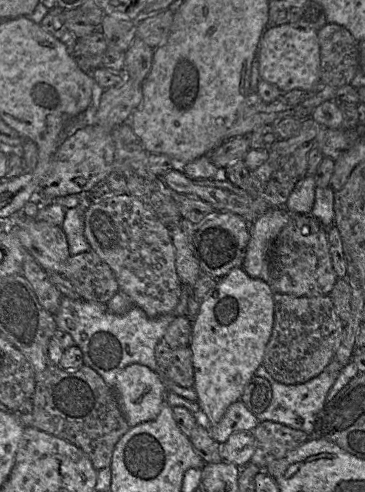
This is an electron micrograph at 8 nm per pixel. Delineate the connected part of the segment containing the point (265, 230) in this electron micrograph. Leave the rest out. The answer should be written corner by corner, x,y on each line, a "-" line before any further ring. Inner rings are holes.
272,208
252,223
242,264
250,277
270,284
270,249
290,219
291,214
285,208

